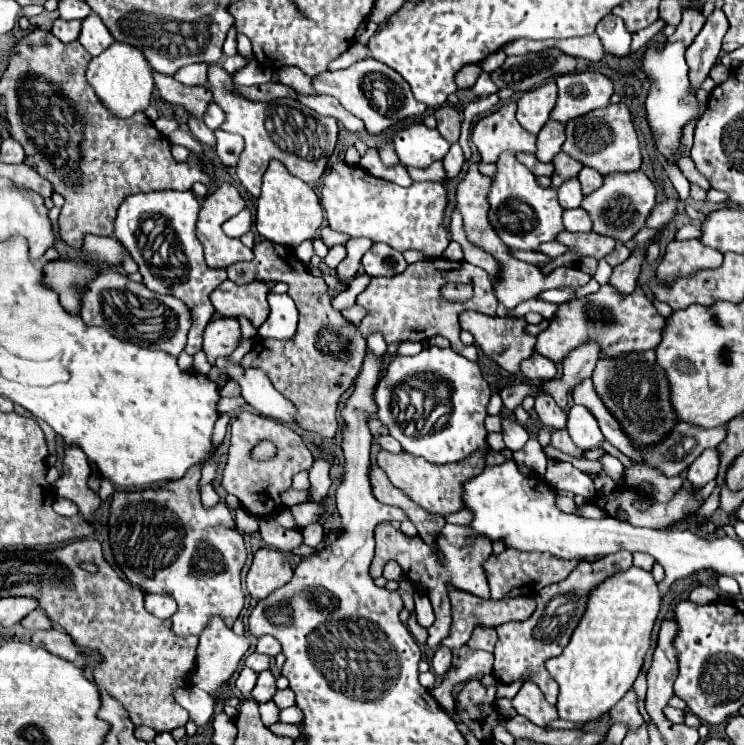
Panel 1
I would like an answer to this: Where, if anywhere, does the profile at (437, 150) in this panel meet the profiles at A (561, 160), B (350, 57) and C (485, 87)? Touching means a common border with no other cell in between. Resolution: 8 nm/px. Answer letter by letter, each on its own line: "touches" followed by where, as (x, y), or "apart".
A: apart
B: apart
C: apart

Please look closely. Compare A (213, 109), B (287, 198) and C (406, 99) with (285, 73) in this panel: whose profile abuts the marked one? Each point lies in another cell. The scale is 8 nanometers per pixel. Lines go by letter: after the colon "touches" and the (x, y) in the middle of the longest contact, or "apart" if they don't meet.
A: apart
B: apart
C: touches (312, 86)

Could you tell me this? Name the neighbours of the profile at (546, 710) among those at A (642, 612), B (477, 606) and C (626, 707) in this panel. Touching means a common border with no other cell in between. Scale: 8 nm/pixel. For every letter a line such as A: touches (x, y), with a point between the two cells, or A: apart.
A: touches (557, 711)
B: apart
C: apart

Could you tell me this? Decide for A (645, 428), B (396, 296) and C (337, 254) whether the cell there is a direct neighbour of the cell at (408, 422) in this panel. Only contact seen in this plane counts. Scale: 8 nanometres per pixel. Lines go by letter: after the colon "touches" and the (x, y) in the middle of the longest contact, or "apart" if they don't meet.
A: apart
B: touches (462, 355)
C: apart

